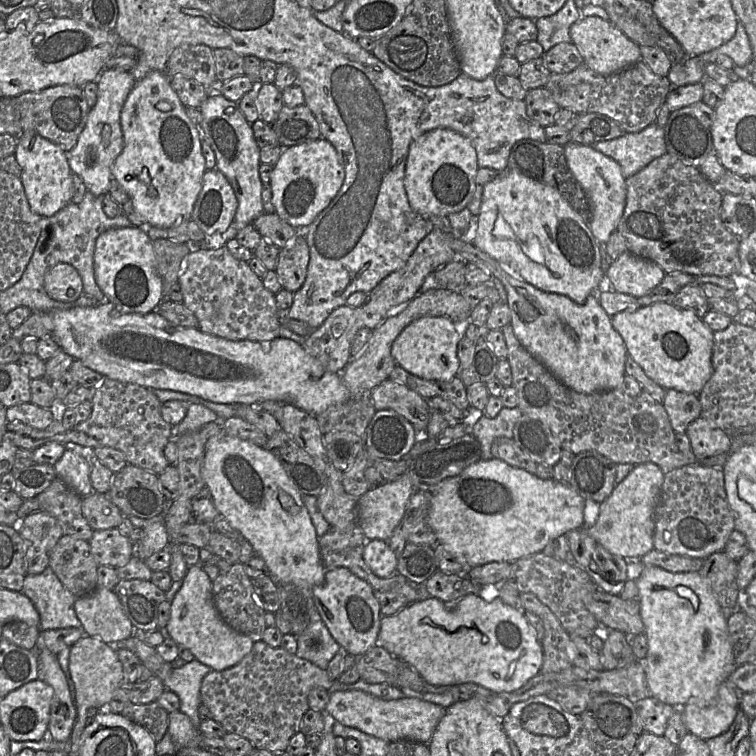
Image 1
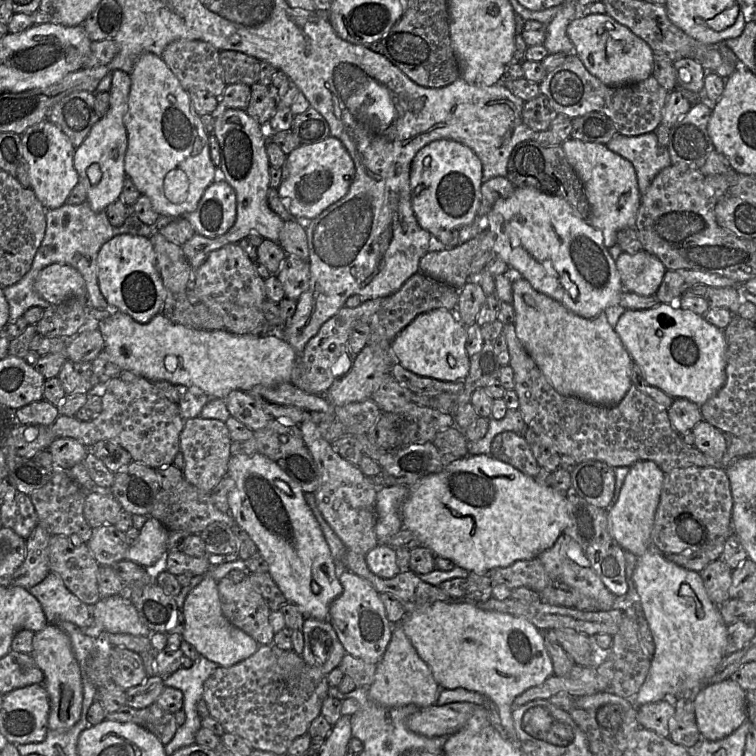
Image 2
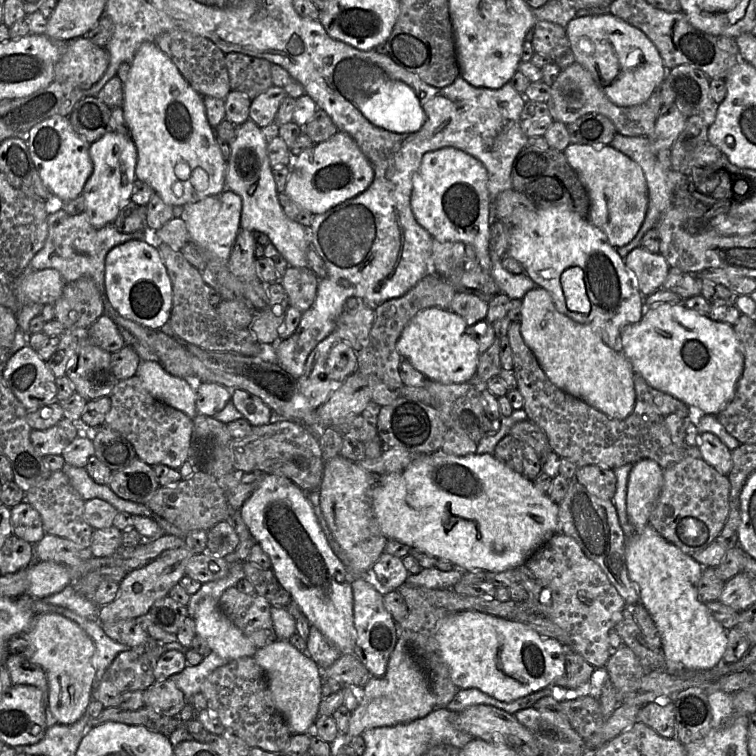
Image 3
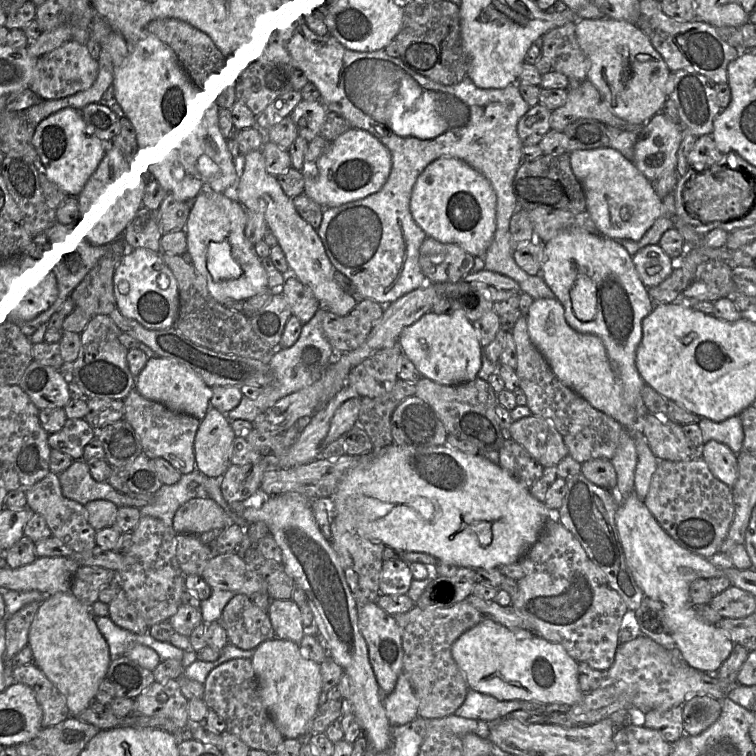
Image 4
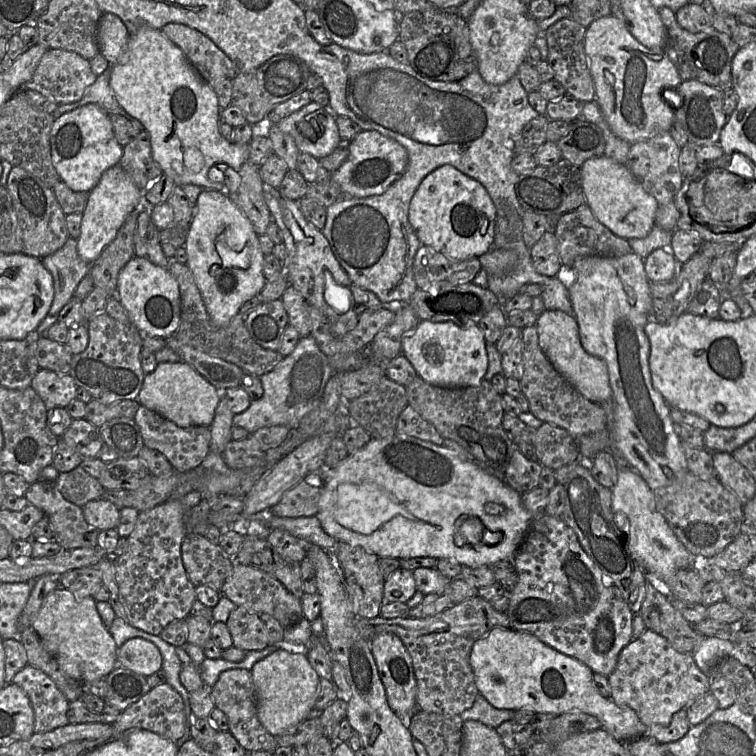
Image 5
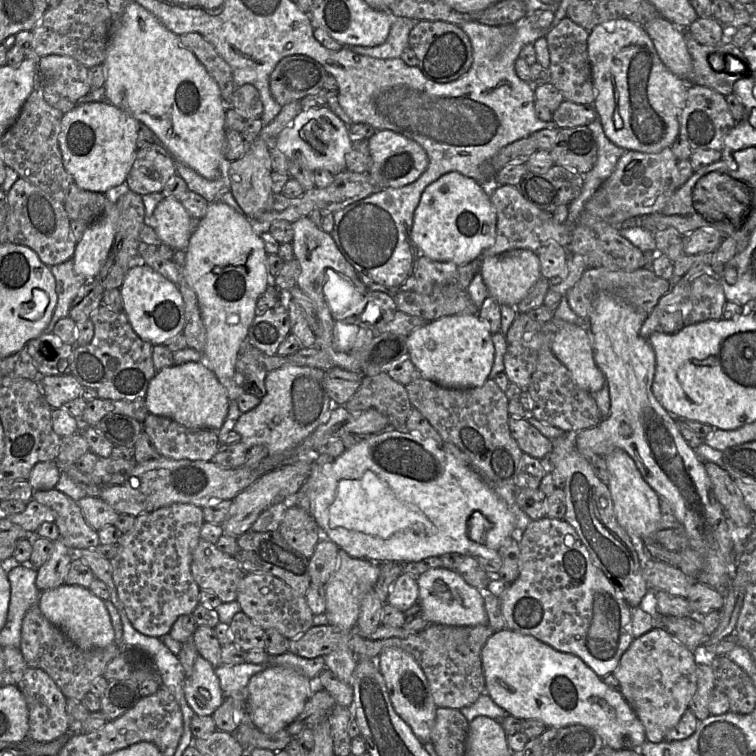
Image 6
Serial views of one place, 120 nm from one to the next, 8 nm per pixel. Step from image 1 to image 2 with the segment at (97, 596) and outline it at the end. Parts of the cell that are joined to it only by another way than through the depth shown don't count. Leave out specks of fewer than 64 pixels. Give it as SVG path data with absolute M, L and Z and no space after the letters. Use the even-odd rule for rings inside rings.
M121 595L101 598L92 606L92 615L97 623L102 624L104 631L109 633L127 633L149 638L155 633L140 620L132 602Z

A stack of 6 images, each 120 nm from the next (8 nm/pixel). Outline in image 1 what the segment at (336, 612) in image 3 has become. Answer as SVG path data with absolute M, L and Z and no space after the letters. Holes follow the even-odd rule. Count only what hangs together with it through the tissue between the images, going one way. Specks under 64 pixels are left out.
M225 431L208 439L201 475L219 513L250 542L276 583L314 587L325 580L319 537L301 493L269 451Z

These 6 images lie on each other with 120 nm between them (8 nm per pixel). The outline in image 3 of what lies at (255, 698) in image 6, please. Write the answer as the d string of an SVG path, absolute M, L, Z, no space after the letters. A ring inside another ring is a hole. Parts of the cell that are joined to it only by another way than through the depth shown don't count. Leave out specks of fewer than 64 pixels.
M287 639L274 641L257 649L253 658L264 670L274 705L285 719L292 735L310 733L319 716L321 688L325 684L322 670L310 656L305 656Z

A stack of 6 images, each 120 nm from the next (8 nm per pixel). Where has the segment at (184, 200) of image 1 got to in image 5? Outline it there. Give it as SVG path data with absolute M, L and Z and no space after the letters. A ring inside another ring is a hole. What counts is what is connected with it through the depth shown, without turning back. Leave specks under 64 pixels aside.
M141 26L130 34L127 49L120 61L112 64L110 85L117 102L138 119L151 137L152 157L160 165L164 175L171 177L177 186L193 184L202 188L221 191L225 183L210 179L211 168L226 164L236 172L249 160L249 145L227 141L219 130L221 108L213 88L201 77L186 58L183 51L160 30Z

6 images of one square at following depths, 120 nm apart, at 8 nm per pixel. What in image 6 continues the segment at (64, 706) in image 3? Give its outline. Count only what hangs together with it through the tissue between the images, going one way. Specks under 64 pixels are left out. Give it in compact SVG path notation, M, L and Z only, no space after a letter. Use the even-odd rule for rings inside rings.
M63 584L43 591L38 607L45 618L58 627L64 635L82 650L104 648L115 641L114 629L105 601L94 595L89 588Z

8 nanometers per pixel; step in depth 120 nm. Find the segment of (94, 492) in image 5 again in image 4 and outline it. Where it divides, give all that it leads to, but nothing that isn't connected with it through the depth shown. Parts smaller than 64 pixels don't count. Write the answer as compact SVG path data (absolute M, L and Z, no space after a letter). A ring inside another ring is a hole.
M83 459L74 460L58 476L63 496L83 506L93 500L108 500L118 507L125 506L126 494L115 490L108 482L95 481Z

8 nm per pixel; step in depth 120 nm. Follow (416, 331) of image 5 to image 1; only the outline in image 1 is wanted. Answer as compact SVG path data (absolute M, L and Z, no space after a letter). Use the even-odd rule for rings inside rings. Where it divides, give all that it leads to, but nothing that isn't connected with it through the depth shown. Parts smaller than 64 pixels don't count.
M424 316L408 324L391 346L391 355L398 366L425 380L448 382L460 372L457 345L460 335L453 322L441 316Z

